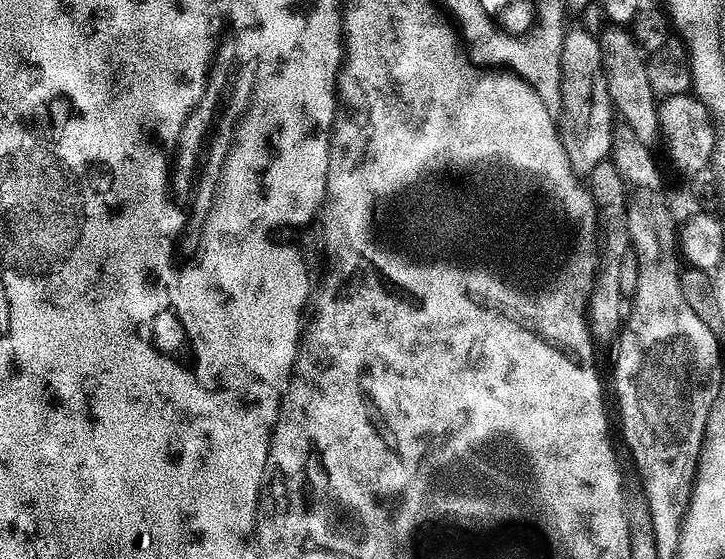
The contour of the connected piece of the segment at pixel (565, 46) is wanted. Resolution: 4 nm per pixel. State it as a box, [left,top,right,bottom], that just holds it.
[558,27,614,178]

